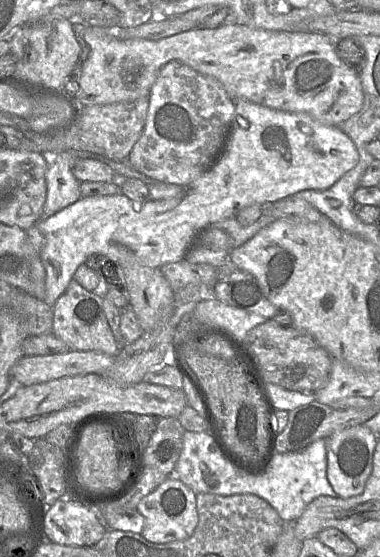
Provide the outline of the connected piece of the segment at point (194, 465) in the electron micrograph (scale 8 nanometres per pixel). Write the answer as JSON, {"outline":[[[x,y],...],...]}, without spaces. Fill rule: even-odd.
{"outline":[[[185,431],[183,448],[174,468],[174,475],[195,494],[210,493],[220,496],[255,495],[268,502],[284,523],[293,523],[306,507],[319,496],[336,497],[327,478],[326,439],[319,439],[297,453],[276,452],[263,475],[249,475],[239,471],[221,454],[207,432]]]}

